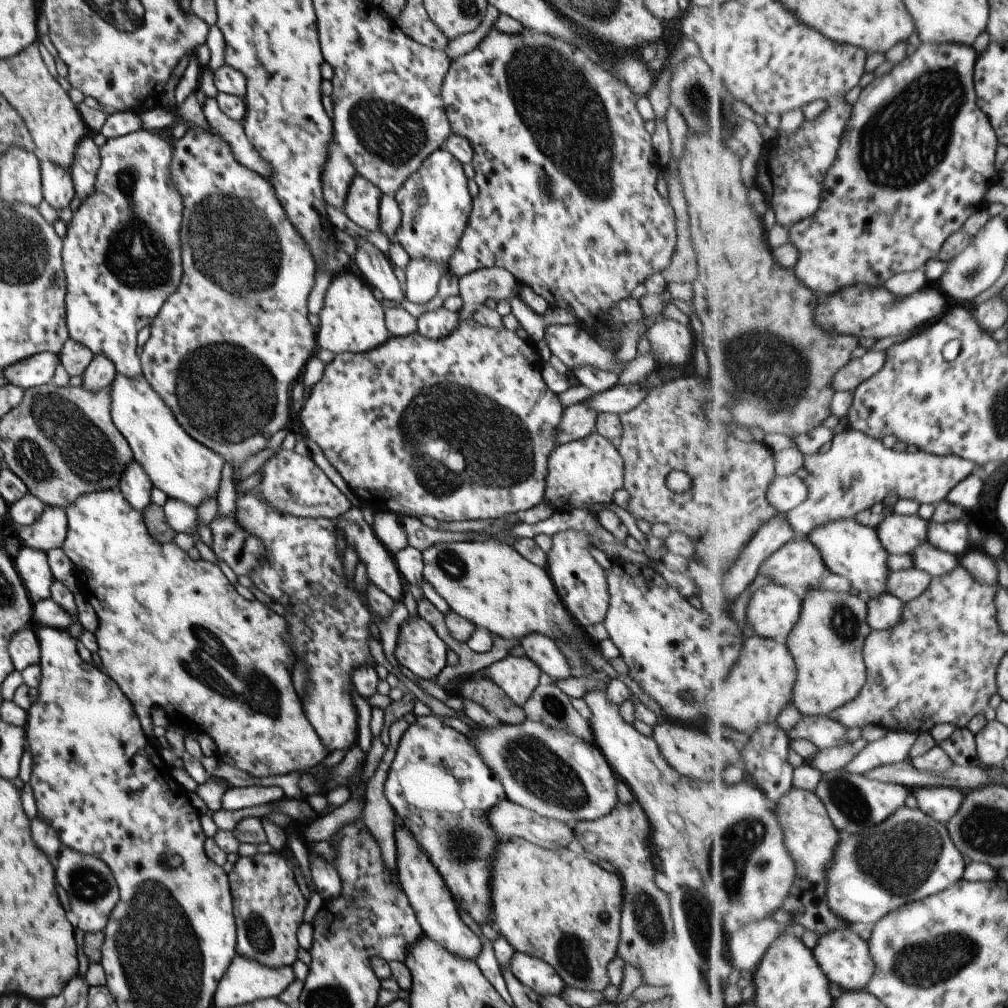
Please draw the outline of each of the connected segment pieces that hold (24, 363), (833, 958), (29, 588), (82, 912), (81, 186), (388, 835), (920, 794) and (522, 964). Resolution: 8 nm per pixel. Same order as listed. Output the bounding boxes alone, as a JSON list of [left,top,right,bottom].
[[2,352,60,389],[814,925,877,991],[14,545,54,602],[56,845,118,934],[70,134,100,201],[362,718,410,880],[914,787,966,824],[511,952,565,996]]

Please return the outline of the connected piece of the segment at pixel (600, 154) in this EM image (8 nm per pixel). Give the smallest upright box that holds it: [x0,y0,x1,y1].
[441,28,678,341]

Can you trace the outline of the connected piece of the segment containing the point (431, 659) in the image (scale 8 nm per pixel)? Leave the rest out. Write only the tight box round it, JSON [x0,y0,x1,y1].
[395,616,448,680]

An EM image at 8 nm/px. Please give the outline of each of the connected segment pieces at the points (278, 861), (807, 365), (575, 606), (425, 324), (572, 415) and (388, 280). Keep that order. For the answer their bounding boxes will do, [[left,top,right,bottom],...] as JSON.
[[227,853,307,968],[677,132,861,437],[545,530,610,629],[417,306,459,339],[554,404,598,449],[354,238,406,303]]

